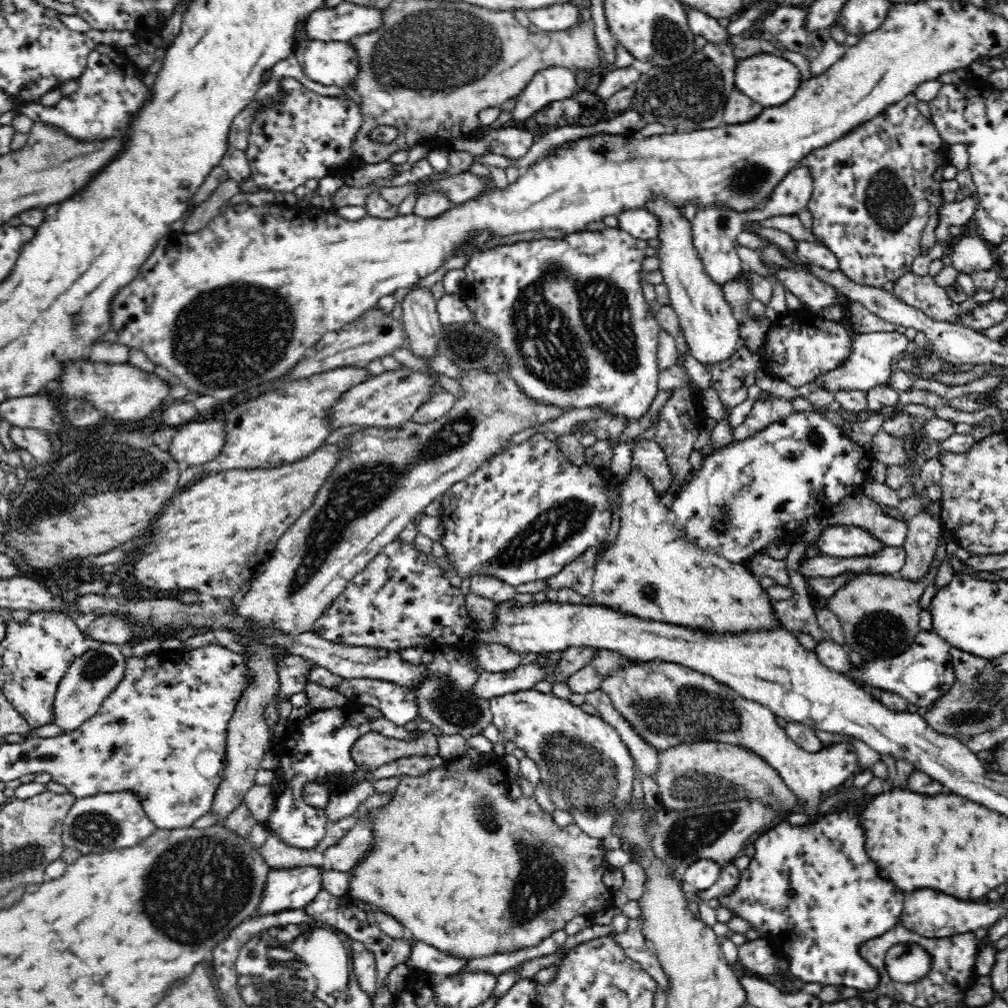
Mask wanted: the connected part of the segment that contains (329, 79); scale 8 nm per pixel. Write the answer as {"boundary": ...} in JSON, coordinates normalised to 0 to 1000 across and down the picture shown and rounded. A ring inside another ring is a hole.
{"boundary":[[[294,40],[292,54],[308,79],[339,88],[352,87],[358,63],[348,42]]]}

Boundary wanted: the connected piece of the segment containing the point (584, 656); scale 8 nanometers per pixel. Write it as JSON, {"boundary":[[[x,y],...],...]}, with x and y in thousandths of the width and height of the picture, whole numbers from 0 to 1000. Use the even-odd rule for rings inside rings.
{"boundary":[[[568,641],[558,646],[556,656],[549,659],[548,670],[551,674],[550,678],[546,678],[548,679],[547,690],[563,694],[566,688],[563,674],[586,657],[589,649],[590,644],[585,641]]]}

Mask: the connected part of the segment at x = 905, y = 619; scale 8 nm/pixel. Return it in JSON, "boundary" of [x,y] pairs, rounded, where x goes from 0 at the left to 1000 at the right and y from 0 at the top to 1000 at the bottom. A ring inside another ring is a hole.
{"boundary":[[[934,526],[931,544],[921,569],[913,575],[899,575],[890,570],[855,568],[840,577],[827,591],[820,593],[819,600],[830,612],[836,623],[839,638],[845,639],[849,647],[859,656],[883,655],[902,644],[914,627],[911,600],[917,585],[925,578],[931,562],[938,553],[938,537],[944,532],[942,526]]]}

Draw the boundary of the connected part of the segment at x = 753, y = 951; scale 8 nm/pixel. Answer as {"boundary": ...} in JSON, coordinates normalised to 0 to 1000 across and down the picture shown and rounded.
{"boundary":[[[758,931],[740,933],[732,940],[731,952],[750,968],[769,968],[771,947]]]}

